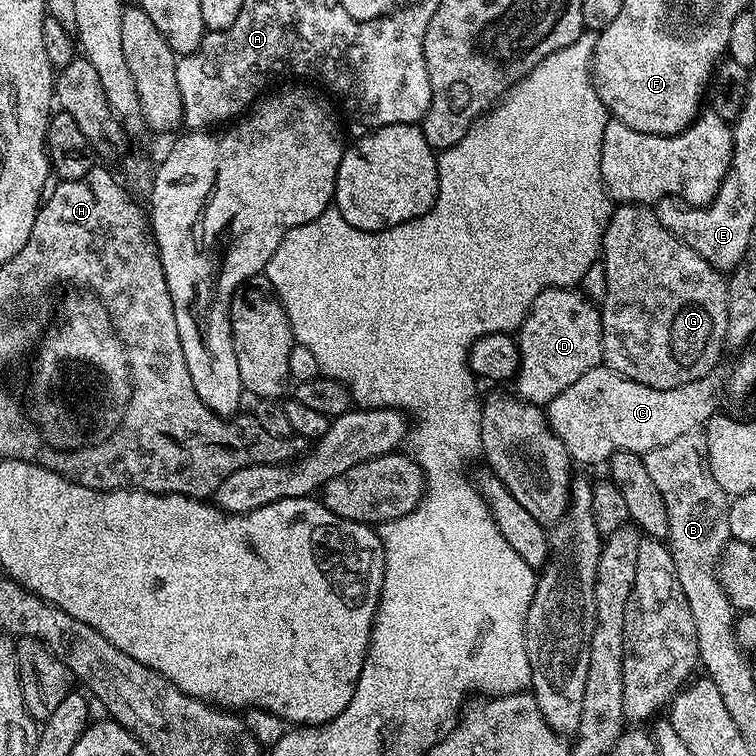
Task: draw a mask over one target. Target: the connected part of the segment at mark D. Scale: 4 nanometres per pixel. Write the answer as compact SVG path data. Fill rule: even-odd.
M575 287L543 288L534 298L528 316L518 329L520 365L514 375L515 395L532 404L547 405L566 386L578 382L591 368L601 367L602 322L600 309L591 304Z

